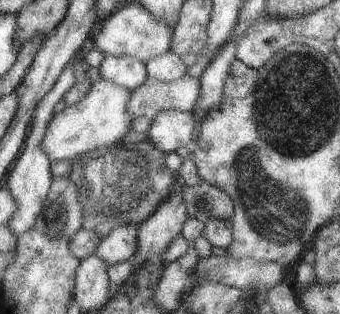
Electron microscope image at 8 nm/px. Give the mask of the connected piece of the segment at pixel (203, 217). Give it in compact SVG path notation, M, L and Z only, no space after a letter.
M203 180L192 187L184 187L182 193L189 218L195 218L206 224L212 219L233 219L235 208L232 199L216 187Z

